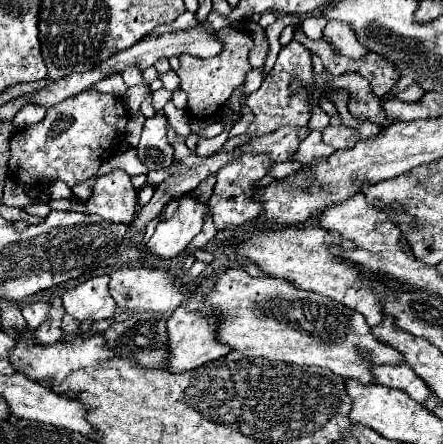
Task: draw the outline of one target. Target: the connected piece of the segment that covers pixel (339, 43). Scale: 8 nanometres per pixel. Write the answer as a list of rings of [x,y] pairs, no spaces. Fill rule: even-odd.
[[[330,21],[324,29],[324,41],[328,41],[332,45],[334,51],[338,51],[344,57],[350,59],[362,59],[368,49],[358,45],[358,39],[354,37],[354,29],[350,29],[350,25],[342,25],[338,21]]]

